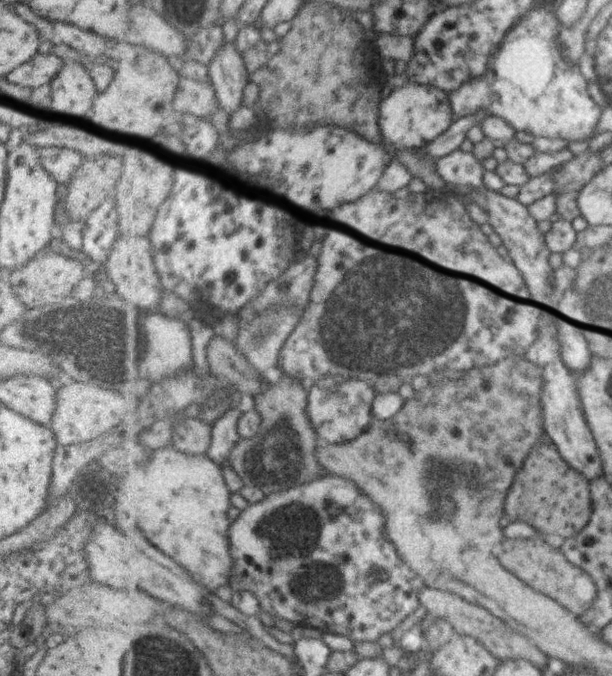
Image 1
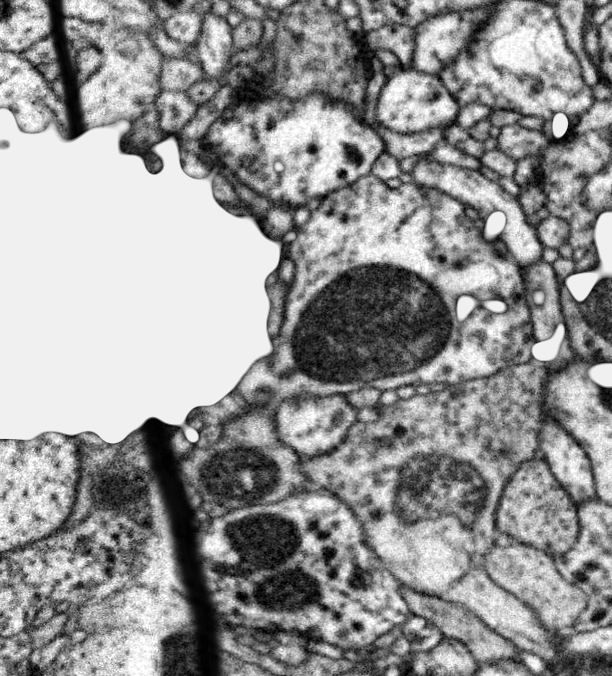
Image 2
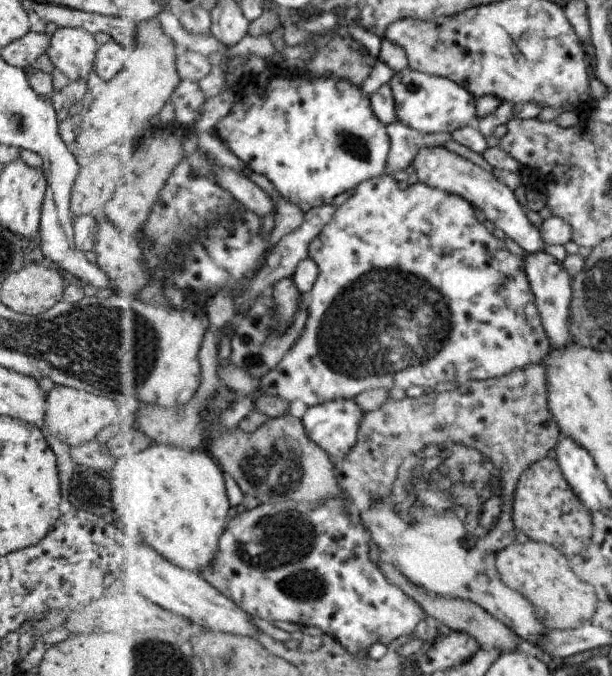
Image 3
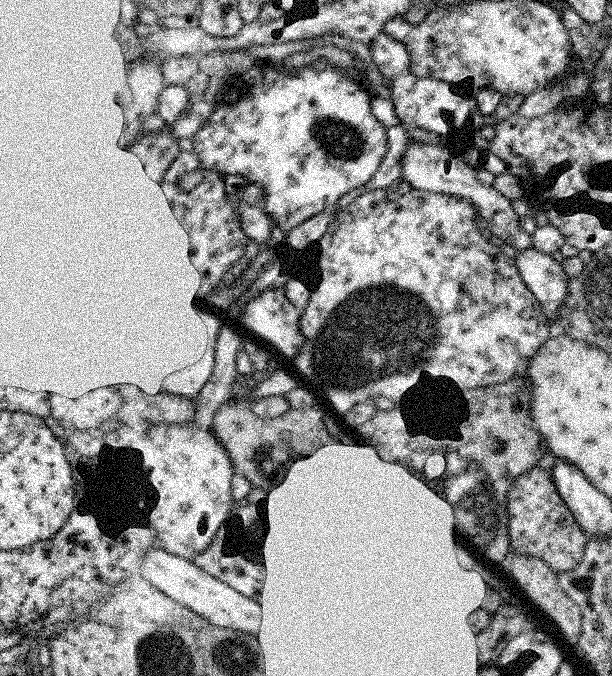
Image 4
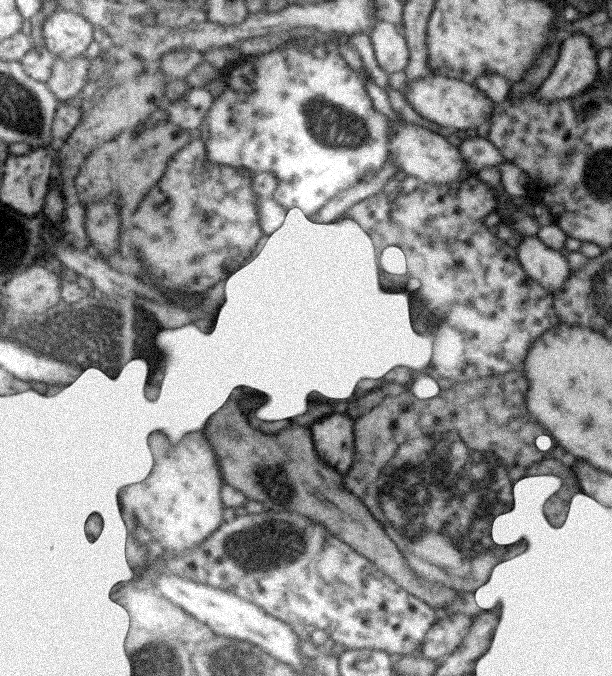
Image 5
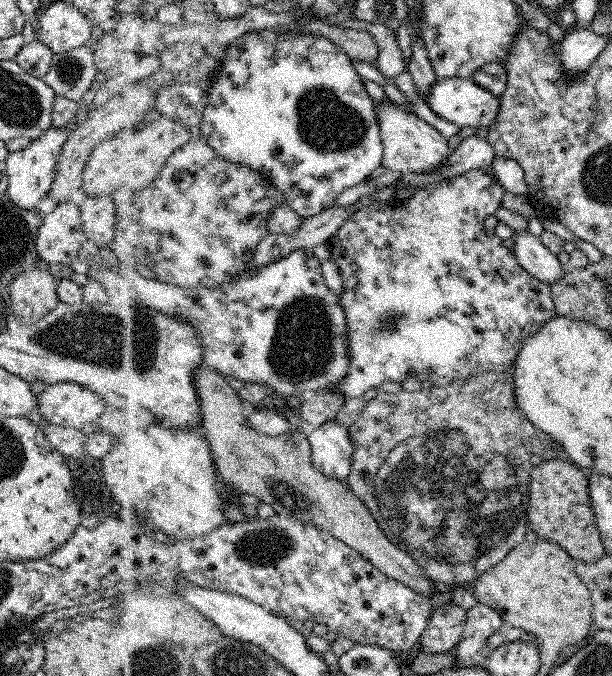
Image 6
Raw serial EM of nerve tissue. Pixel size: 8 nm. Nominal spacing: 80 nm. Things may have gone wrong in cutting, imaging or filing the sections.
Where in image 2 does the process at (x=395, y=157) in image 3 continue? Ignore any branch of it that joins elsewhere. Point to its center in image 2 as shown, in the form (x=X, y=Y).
(x=404, y=147)

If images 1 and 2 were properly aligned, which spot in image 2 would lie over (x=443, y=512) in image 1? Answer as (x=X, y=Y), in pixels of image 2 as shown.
(x=430, y=523)

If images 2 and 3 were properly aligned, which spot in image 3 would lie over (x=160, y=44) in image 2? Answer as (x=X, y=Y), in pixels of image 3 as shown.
(x=178, y=41)

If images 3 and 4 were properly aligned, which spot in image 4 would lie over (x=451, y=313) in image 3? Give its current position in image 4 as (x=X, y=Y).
(x=443, y=322)

